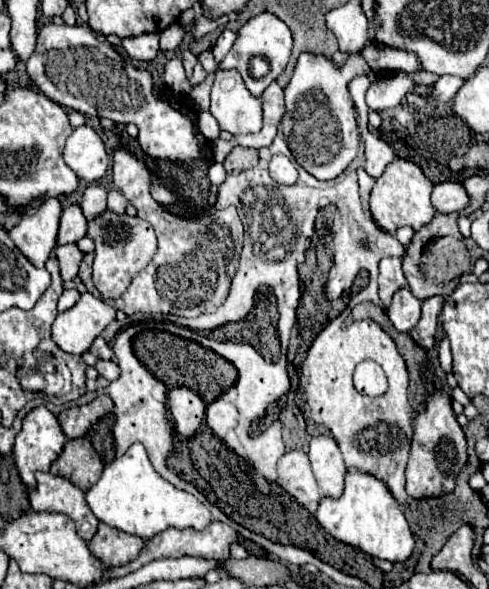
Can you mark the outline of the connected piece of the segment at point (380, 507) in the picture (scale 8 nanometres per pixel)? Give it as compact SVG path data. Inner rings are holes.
M350 469L346 473L344 493L338 499L320 499L314 517L338 541L358 547L364 553L386 559L390 563L406 561L414 549L414 537L398 501L390 495L386 483L370 473Z

